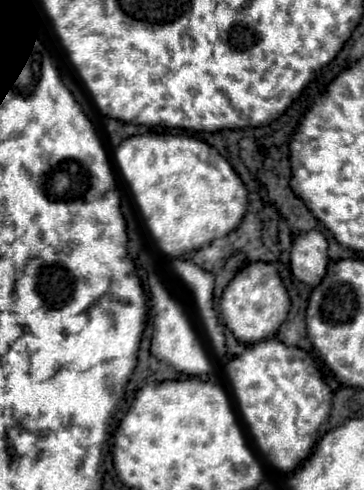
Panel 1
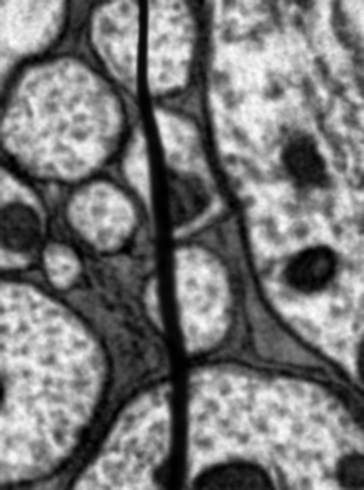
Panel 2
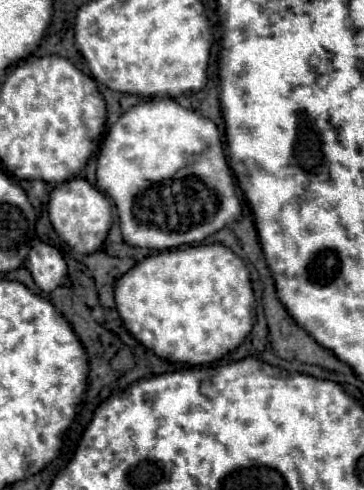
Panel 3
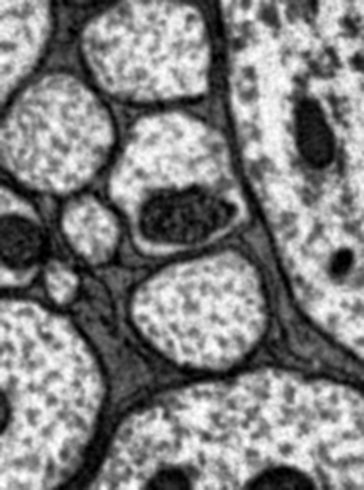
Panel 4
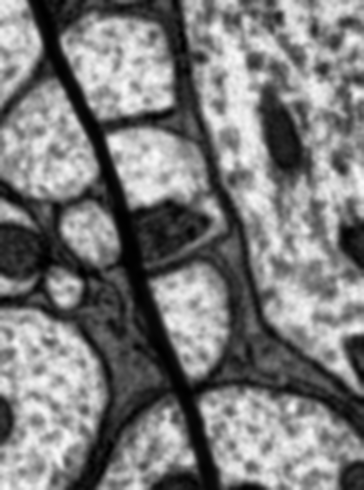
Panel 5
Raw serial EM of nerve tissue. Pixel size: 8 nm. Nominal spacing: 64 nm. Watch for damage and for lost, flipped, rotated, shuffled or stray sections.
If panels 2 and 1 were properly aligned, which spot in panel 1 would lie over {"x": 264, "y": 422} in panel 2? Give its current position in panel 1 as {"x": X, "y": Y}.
{"x": 106, "y": 58}

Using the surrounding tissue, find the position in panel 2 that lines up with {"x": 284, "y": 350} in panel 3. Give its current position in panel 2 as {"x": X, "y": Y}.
{"x": 264, "y": 350}

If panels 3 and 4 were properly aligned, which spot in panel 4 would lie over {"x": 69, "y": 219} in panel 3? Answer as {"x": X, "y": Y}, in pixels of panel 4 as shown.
{"x": 82, "y": 232}

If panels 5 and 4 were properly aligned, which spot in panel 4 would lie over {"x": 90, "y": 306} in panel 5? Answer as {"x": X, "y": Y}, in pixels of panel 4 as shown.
{"x": 83, "y": 302}

